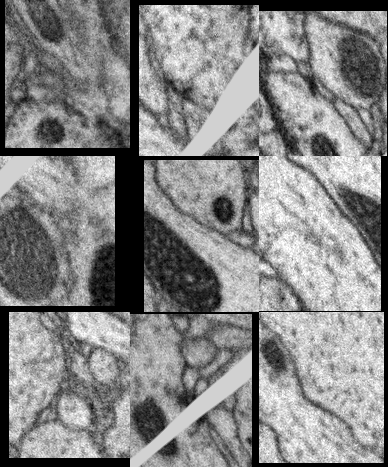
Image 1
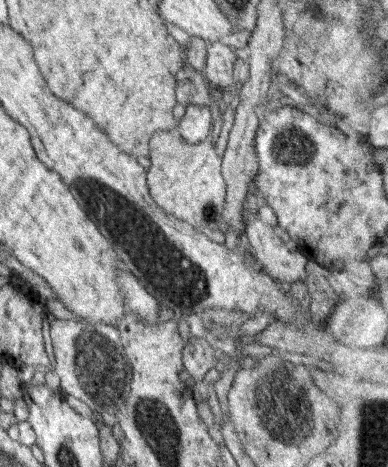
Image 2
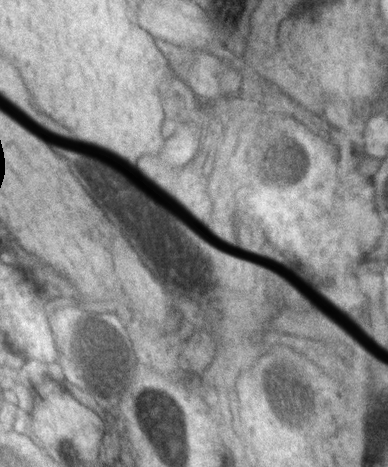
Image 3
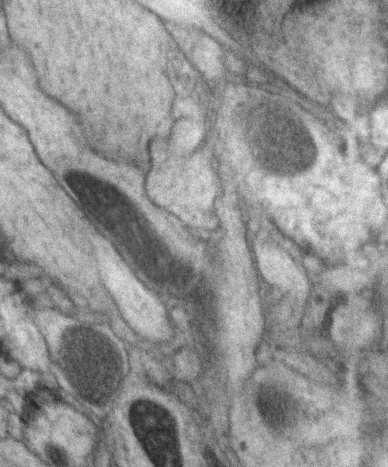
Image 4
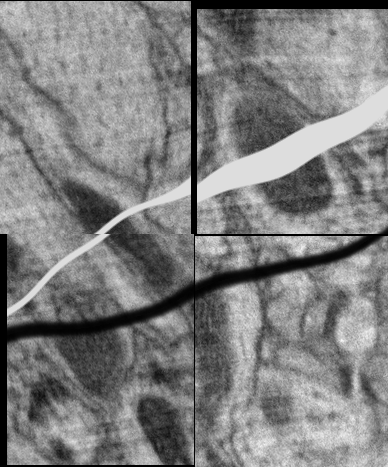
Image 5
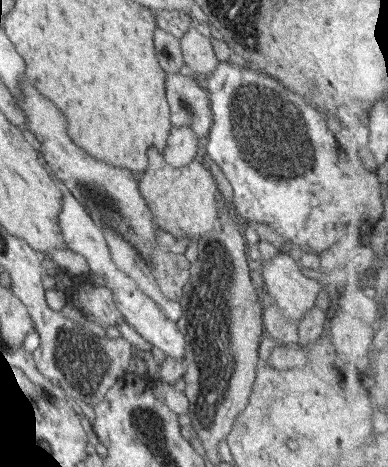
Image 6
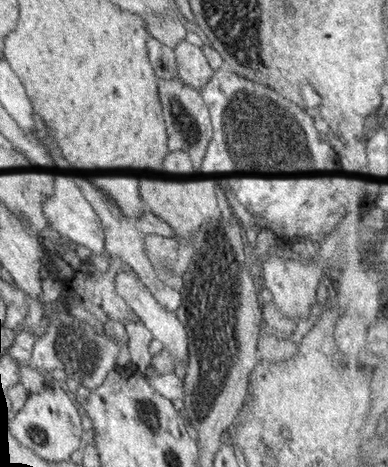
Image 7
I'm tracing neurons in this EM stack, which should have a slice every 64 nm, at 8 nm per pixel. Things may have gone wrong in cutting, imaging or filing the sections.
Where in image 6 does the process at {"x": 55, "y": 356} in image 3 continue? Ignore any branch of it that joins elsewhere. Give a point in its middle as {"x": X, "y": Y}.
{"x": 14, "y": 321}

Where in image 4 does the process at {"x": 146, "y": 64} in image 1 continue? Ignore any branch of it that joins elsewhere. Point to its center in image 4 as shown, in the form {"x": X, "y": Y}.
{"x": 277, "y": 267}

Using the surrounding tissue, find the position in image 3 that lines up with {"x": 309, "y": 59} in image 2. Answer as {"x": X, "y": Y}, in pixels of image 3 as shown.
{"x": 305, "y": 66}

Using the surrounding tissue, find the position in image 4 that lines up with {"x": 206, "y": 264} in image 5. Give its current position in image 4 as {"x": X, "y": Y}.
{"x": 197, "y": 238}

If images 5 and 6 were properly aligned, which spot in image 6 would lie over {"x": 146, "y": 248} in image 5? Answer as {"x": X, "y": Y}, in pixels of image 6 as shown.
{"x": 134, "y": 231}

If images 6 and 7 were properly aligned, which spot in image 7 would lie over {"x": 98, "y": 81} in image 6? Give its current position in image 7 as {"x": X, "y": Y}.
{"x": 97, "y": 99}

